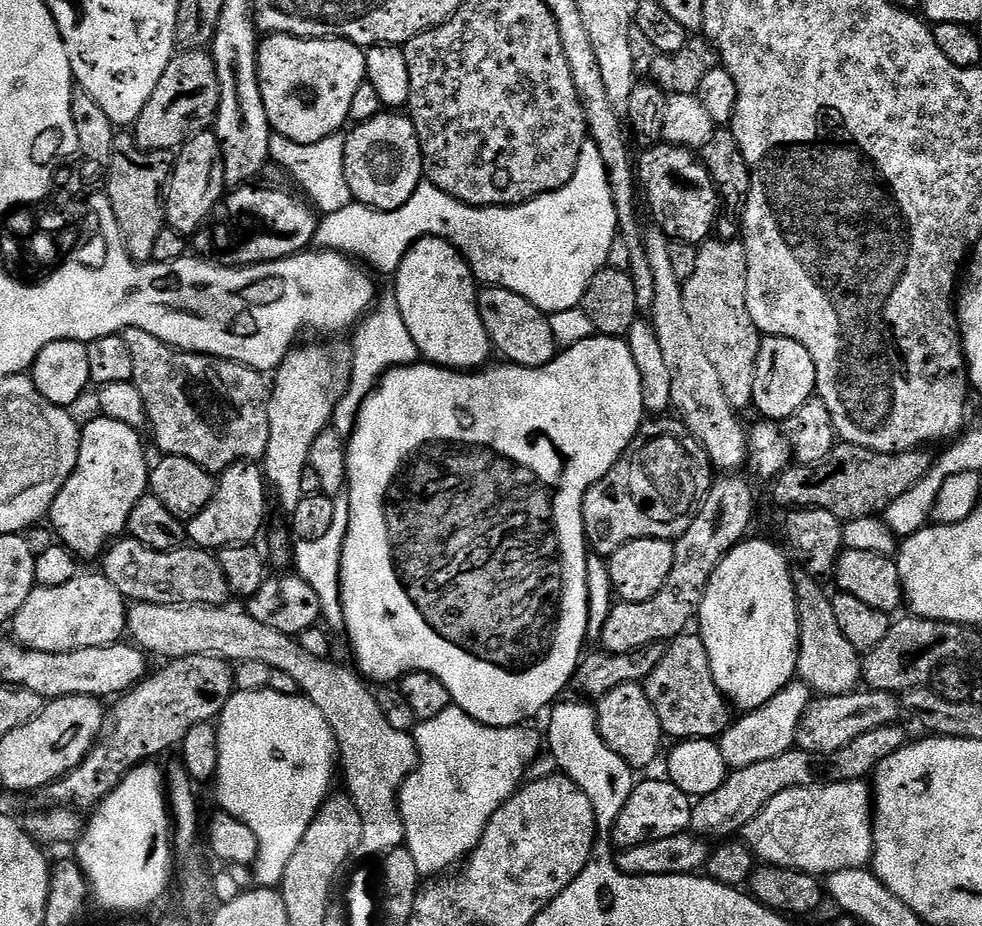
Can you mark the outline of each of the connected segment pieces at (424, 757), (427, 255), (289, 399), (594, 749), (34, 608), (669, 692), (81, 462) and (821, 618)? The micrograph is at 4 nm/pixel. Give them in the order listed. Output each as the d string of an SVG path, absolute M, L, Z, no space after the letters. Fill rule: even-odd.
M455 706L442 710L438 718L417 723L414 739L418 763L416 771L404 779L399 801L400 817L404 823L404 844L410 854L414 854L414 862L425 877L447 873L451 864L459 865L475 848L494 813L521 787L525 779L524 771L531 766L540 748L542 752L541 733L539 736L528 727L532 726L491 728L470 718L470 714Z
M423 236L415 240L396 269L394 279L394 298L398 302L398 310L410 330L410 338L414 338L417 353L427 363L457 370L480 370L489 363L488 355L493 355L494 349L492 339L486 334L486 326L482 326L482 314L478 310L478 281L472 275L472 268L464 255L449 240L443 240L441 236Z
M328 338L325 344L304 344L293 347L288 356L280 363L270 384L268 397L268 417L270 418L270 442L266 446L266 454L262 458L264 475L271 491L280 499L282 507L288 514L295 513L298 502L303 498L302 474L309 468L310 446L314 446L314 438L322 434L324 428L332 424L332 415L338 402L346 394L350 386L352 373L352 345L340 338Z
M568 700L557 703L551 709L552 717L548 720L548 736L546 732L546 748L552 751L552 756L556 759L556 764L561 773L569 776L590 798L590 806L594 806L597 840L591 850L591 858L588 864L608 863L610 867L616 867L616 852L612 843L611 834L614 822L617 821L618 814L622 812L622 806L630 798L634 787L633 769L628 767L628 763L602 738L598 730L596 721L596 709L591 703L580 700ZM588 703L588 704L583 704Z
M76 576L66 586L46 586L32 589L30 598L26 598L24 605L16 611L10 625L11 631L16 631L15 639L26 648L33 648L39 652L73 652L87 648L101 648L107 644L118 644L125 639L128 627L129 605L123 594L110 582L107 576Z
M699 635L675 637L665 647L662 662L654 666L643 686L644 693L650 698L650 706L654 706L654 714L658 714L665 737L676 736L677 741L716 738L730 723L730 705L714 682L710 658Z
M103 414L97 417L97 420L90 421L88 425L85 423L80 429L76 468L70 474L66 486L62 486L58 498L54 498L50 513L50 524L59 543L80 558L96 555L99 557L113 541L123 537L128 530L130 510L134 510L134 506L149 491L150 459L148 460L147 454L144 453L144 444L140 441L141 433L126 426L126 422L118 422Z
M803 570L793 571L792 581L796 587L796 605L800 623L800 653L796 659L799 679L820 696L841 696L855 692L861 687L861 653L850 646L846 634L834 618L832 596L824 593L817 577Z

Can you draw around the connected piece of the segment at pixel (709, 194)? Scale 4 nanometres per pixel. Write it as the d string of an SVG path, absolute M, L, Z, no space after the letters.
M661 142L645 147L638 156L638 184L648 195L655 223L672 240L685 240L697 246L713 235L722 212L722 196L712 181L703 159L691 148Z

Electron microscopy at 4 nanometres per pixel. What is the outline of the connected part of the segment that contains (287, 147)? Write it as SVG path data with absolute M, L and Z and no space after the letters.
M273 133L270 140L269 157L282 168L288 170L291 176L300 182L304 193L323 215L328 215L352 204L352 191L345 180L345 142L343 133L327 136L321 142L296 143L284 135Z

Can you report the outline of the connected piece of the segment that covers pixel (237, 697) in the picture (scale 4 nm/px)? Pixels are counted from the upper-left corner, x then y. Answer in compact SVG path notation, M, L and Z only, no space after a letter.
M271 690L263 692L237 692L218 717L218 773L219 807L234 818L246 822L258 838L260 853L254 865L255 883L266 888L276 888L286 874L286 862L302 842L306 830L328 799L332 788L332 775L338 772L336 736L326 722L322 710L314 706L307 696L287 696Z

